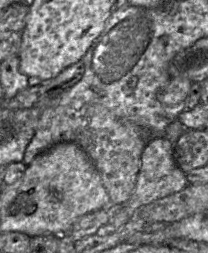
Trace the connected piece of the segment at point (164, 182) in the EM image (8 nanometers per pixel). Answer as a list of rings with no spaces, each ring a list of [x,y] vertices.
[[[164,136],[149,138],[147,145],[141,155],[141,164],[137,176],[135,189],[130,199],[121,204],[110,223],[101,227],[96,234],[99,236],[117,231],[127,224],[137,209],[148,205],[158,199],[176,193],[189,185],[186,174],[179,168],[174,159],[174,144]]]

